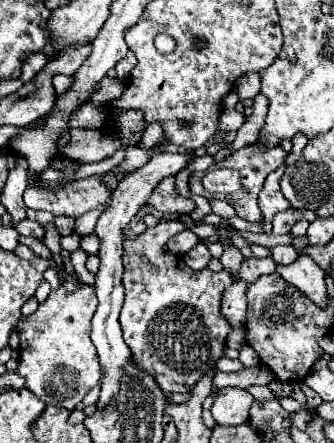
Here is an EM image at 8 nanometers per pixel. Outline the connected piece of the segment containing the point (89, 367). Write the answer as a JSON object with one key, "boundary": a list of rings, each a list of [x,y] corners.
{"boundary":[[[77,282],[75,290],[67,290],[61,284],[49,294],[49,298],[31,314],[25,316],[19,326],[19,376],[27,380],[27,388],[45,404],[63,406],[73,410],[83,396],[99,384],[101,364],[91,344],[91,316],[97,308],[95,288]]]}

